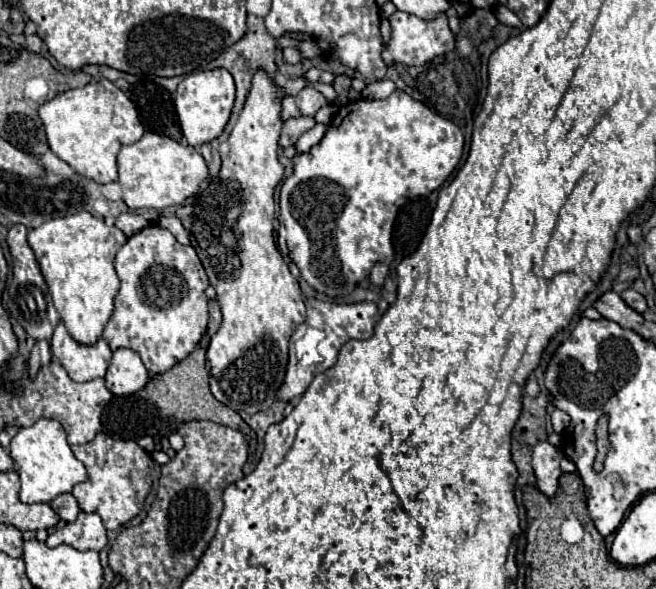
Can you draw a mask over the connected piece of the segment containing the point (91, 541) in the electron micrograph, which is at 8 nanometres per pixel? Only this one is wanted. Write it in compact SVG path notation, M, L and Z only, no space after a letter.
M80 511L76 521L66 523L64 527L58 527L46 539L48 547L58 547L62 543L72 545L74 549L80 549L80 551L88 551L88 549L102 551L108 545L108 531L96 513Z

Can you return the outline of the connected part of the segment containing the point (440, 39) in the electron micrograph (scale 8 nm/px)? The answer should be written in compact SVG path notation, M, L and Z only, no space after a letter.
M396 11L390 17L390 25L392 25L392 37L388 41L388 45L382 51L382 59L386 65L394 65L394 63L402 63L402 65L424 65L426 61L432 61L438 55L444 55L448 51L454 49L454 35L450 33L448 27L448 19L446 15L438 15L432 21L424 21L418 19L416 15L404 13L404 11Z

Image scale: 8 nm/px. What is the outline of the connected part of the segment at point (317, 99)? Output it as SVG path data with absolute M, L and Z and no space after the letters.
M306 85L306 87L296 95L296 105L298 105L298 109L300 109L302 115L316 115L316 111L318 111L320 107L324 107L326 103L328 103L326 97L324 97L320 91L316 91L312 85Z

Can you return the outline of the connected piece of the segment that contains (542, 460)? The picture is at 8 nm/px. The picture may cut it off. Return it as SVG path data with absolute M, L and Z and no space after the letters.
M540 441L534 447L532 467L536 473L536 483L538 489L548 497L554 497L558 491L558 477L562 475L560 461L562 461L562 451L550 445L548 441Z

